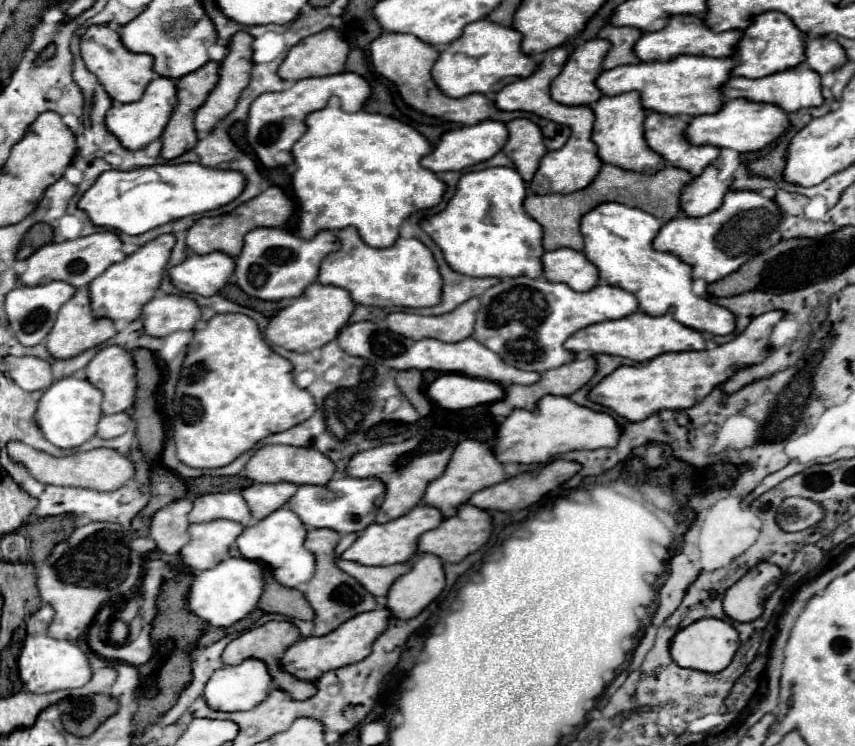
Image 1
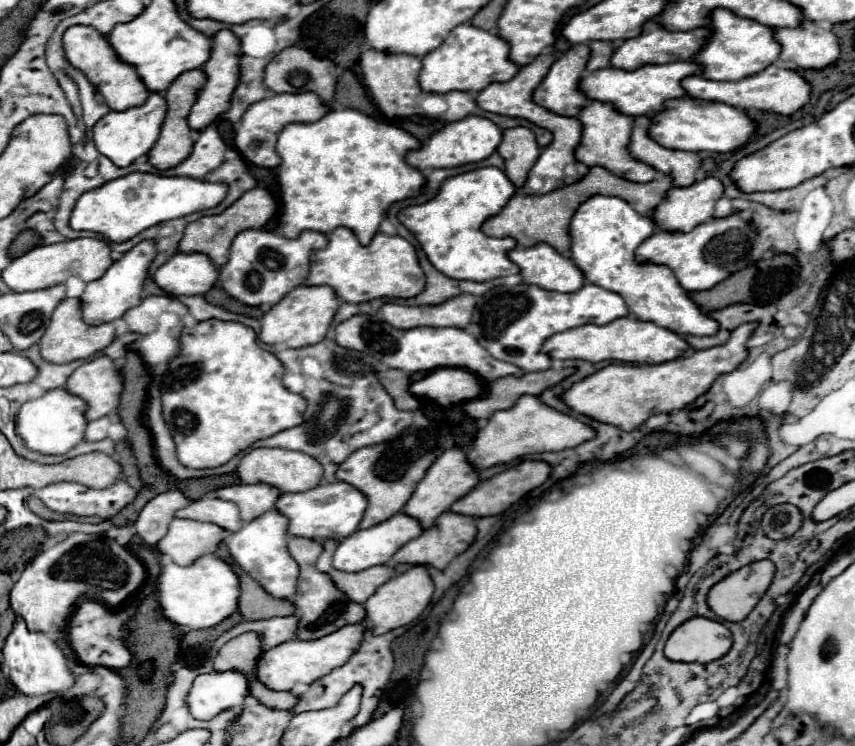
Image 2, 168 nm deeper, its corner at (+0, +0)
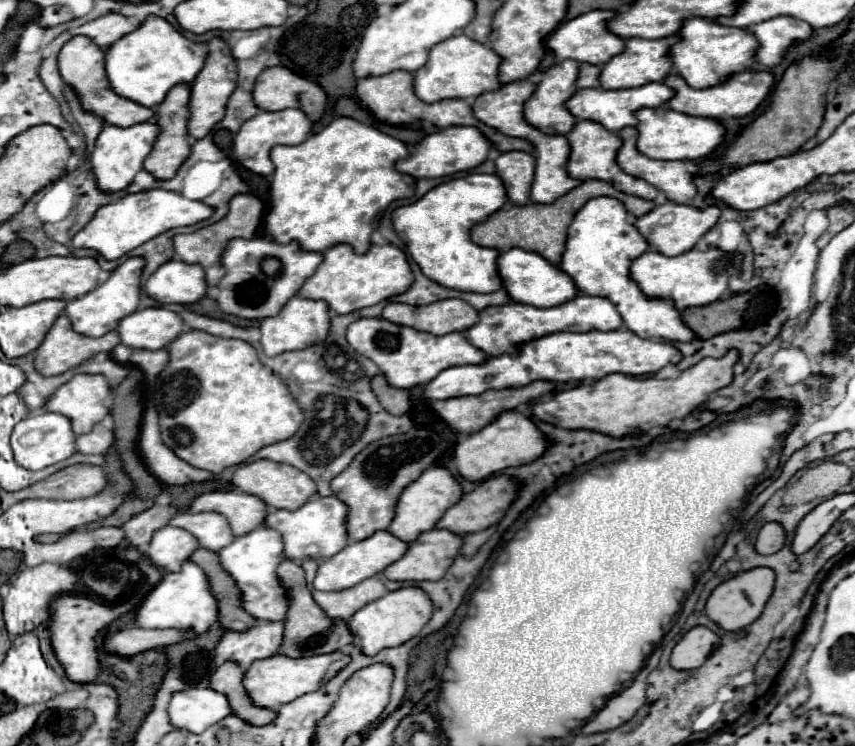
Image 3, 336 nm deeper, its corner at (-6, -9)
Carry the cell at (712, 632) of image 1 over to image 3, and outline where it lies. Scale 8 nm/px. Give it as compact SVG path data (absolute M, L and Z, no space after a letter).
M692 627L680 643L674 647L670 665L674 669L696 669L700 667L720 645L720 637L708 627Z

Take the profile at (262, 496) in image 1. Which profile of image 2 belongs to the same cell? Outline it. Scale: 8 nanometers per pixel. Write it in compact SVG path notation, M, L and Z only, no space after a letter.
M236 484L236 486L218 488L214 496L220 500L234 502L240 510L242 522L252 522L252 518L258 518L260 514L272 510L280 492L264 484Z

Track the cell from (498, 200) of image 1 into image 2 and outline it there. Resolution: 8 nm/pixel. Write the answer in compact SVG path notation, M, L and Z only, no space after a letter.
M476 168L446 178L432 200L406 206L398 212L398 220L414 234L426 258L438 272L454 280L486 282L518 274L518 266L506 256L516 242L512 242L512 238L488 238L486 234L480 234L480 222L498 214L514 192L516 188L500 168Z

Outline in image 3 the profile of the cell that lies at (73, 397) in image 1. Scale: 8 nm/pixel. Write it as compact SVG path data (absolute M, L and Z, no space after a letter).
M40 411L38 417L28 415L26 419L22 419L20 423L16 423L10 443L12 443L12 451L14 451L14 459L18 465L22 465L24 469L30 471L38 471L44 467L50 467L58 461L68 459L70 455L74 455L74 431L72 431L72 423L70 419L66 419L66 415L58 415L52 411Z

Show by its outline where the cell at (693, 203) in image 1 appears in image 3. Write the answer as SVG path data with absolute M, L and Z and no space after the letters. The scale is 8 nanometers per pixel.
M666 201L662 205L658 205L656 209L652 209L650 213L646 213L644 217L640 217L636 221L636 227L646 237L646 241L652 247L656 247L656 251L670 257L670 255L680 255L684 251L690 251L698 243L698 239L704 237L716 225L718 217L720 217L720 209L716 205L708 205L704 209L698 209L694 205Z

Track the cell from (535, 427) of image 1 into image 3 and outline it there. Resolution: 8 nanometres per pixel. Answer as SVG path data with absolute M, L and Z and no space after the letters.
M506 411L494 423L486 425L482 431L476 431L468 437L462 437L456 445L454 459L458 463L458 473L468 481L482 481L488 479L492 473L500 473L508 467L518 467L532 463L534 459L542 457L548 447L550 439L534 425L534 421L520 411Z

